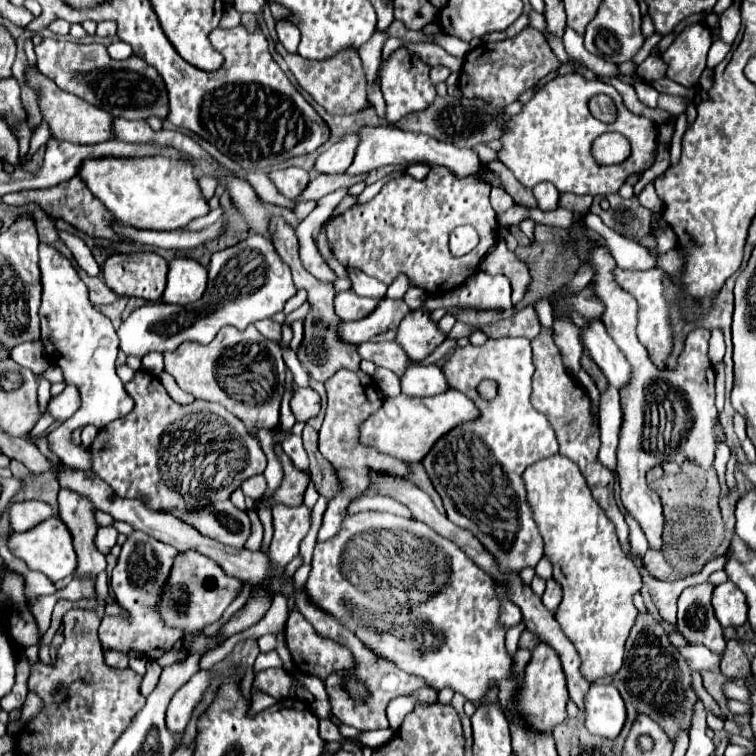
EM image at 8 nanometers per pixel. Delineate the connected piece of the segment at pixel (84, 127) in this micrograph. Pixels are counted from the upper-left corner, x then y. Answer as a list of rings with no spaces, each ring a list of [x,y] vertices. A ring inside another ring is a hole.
[[[27,65],[25,69],[25,81],[37,95],[37,105],[41,109],[43,121],[49,125],[49,131],[55,139],[69,141],[69,143],[101,143],[111,139],[111,115],[103,109],[97,109],[95,105],[61,91],[49,77],[39,73],[35,65]]]

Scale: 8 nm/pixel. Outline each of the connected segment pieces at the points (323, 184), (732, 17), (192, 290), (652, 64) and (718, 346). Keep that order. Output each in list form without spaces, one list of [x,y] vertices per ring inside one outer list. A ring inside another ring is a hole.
[[[345,173],[341,175],[315,175],[311,177],[309,185],[295,197],[295,203],[301,203],[301,201],[317,201],[321,199],[323,195],[331,193],[331,191],[337,191],[341,187],[351,187],[355,185],[357,181],[365,181],[367,175],[359,175],[359,177],[349,177]]]
[[[735,1],[735,5],[731,5],[729,9],[725,9],[719,19],[721,19],[721,39],[731,45],[739,33],[739,25],[741,25],[739,1]]]
[[[179,257],[169,261],[167,287],[163,293],[165,303],[189,305],[197,301],[207,287],[207,269],[195,259]]]
[[[649,55],[649,57],[637,67],[637,75],[639,75],[641,79],[661,79],[661,77],[665,77],[665,71],[667,71],[667,67],[665,67],[665,63],[661,61],[659,55]]]
[[[714,329],[709,340],[708,356],[713,366],[723,362],[725,342],[721,329]]]

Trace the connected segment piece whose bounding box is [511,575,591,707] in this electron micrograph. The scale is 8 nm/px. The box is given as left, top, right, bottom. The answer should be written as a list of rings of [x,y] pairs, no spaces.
[[[515,575],[515,579],[511,579],[511,601],[521,609],[521,613],[523,613],[523,621],[525,621],[525,625],[527,625],[527,631],[535,633],[535,635],[539,637],[541,643],[547,643],[547,645],[551,645],[551,647],[557,651],[559,661],[561,661],[561,665],[563,665],[565,679],[567,679],[569,697],[571,697],[579,707],[583,707],[583,691],[587,691],[587,687],[589,687],[591,683],[585,681],[585,679],[579,675],[579,657],[575,655],[575,647],[571,647],[571,641],[563,635],[563,631],[561,631],[559,623],[555,621],[553,613],[547,611],[547,609],[543,607],[541,597],[537,597],[537,595],[531,591],[531,587],[527,587],[527,585],[521,583],[519,575]]]

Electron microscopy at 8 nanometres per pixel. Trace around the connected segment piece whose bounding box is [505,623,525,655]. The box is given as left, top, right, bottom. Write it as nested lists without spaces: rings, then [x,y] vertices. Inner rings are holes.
[[[521,623],[519,627],[507,631],[507,637],[505,637],[505,649],[507,649],[509,655],[515,655],[515,651],[517,651],[517,641],[519,641],[519,635],[521,635],[523,629],[525,629],[525,627],[523,627],[523,623]]]

